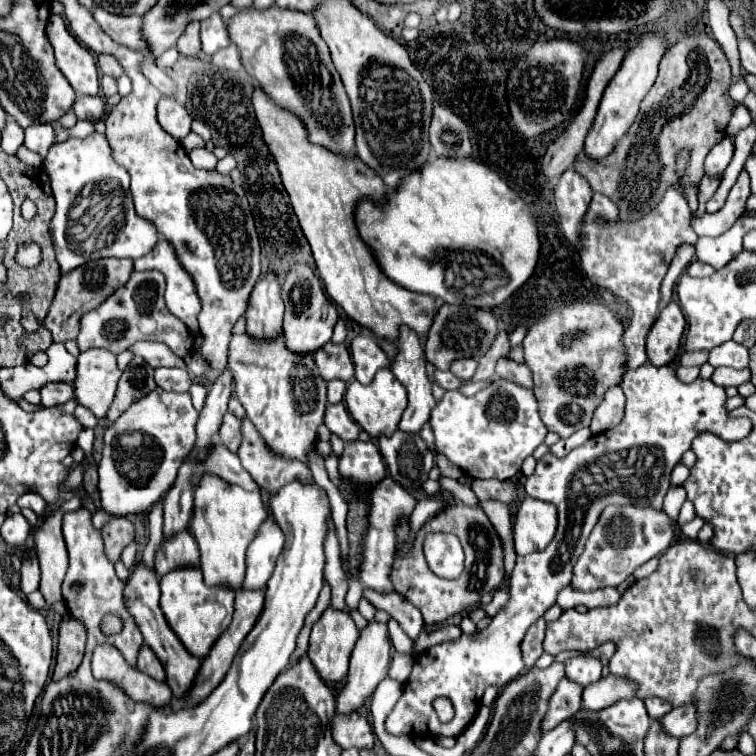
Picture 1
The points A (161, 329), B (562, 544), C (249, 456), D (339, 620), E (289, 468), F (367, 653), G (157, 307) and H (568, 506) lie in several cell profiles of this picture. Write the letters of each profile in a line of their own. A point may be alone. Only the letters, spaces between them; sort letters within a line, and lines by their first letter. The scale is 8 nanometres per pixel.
A G
B H
C E
D
F

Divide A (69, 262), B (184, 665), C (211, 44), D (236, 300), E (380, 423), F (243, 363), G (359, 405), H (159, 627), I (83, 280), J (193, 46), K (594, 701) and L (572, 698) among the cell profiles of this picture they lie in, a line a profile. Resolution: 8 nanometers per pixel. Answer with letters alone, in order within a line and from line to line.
A
B H
C
D
E G
F
I
J
K
L

